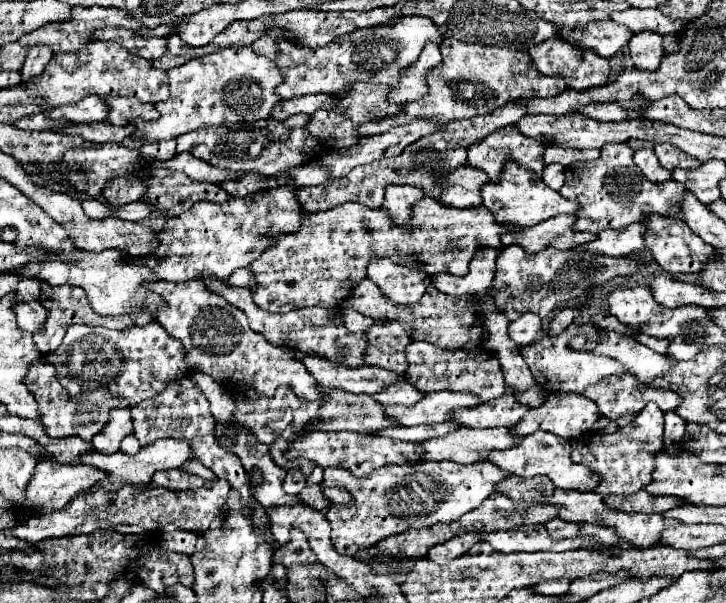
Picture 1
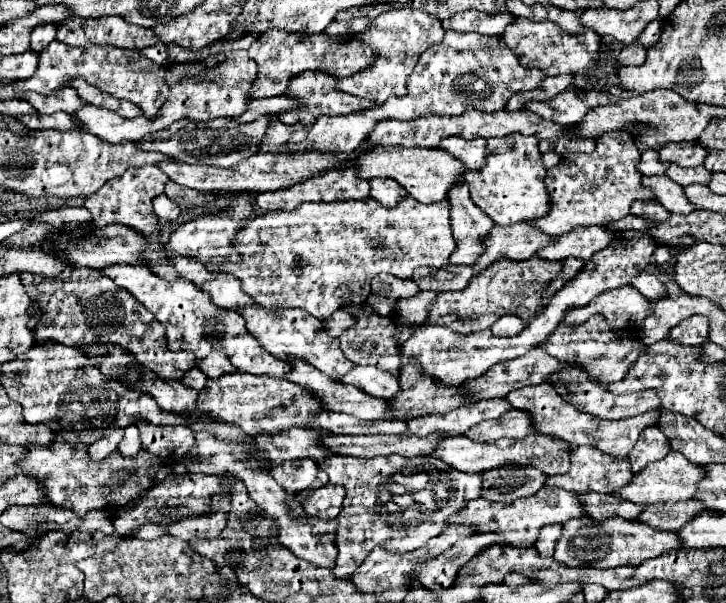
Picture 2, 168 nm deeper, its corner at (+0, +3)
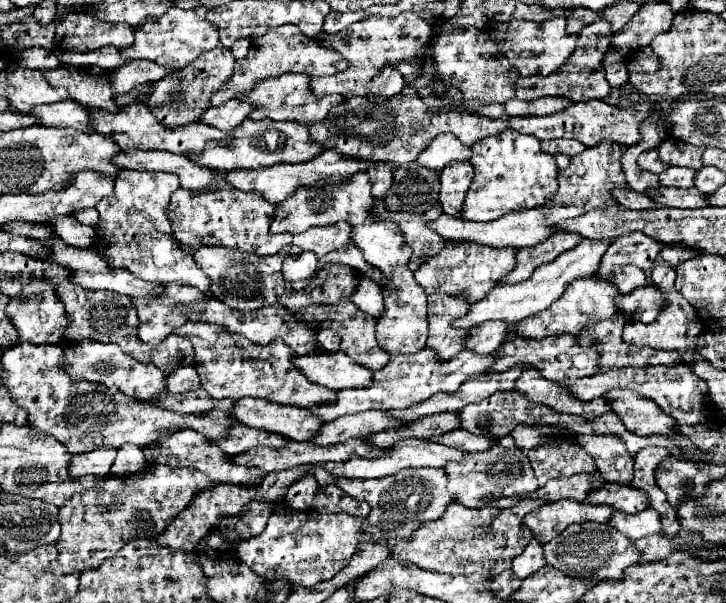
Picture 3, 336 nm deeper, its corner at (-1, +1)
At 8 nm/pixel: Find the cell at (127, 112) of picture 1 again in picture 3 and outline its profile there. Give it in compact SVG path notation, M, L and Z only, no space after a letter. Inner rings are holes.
M97 65L77 69L43 69L45 79L53 87L65 87L77 103L101 109L113 109L113 93L109 87L109 73Z

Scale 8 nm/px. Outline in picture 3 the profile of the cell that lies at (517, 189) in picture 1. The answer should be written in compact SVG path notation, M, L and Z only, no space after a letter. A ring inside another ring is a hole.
M505 129L495 137L485 137L483 141L477 141L471 147L469 161L475 169L475 179L459 213L459 217L467 221L487 223L511 211L543 207L559 187L559 167L555 163L555 157L539 149L539 139L513 129Z

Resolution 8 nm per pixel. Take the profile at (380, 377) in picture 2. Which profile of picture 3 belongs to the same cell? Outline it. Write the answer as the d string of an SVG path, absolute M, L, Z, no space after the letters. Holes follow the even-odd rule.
M343 351L313 353L307 357L295 355L293 365L309 381L315 381L317 385L323 385L327 389L351 389L371 385L371 371L349 361Z

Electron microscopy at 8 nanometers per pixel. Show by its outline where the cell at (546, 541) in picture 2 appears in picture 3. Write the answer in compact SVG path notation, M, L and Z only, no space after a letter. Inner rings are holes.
M531 541L527 549L519 557L515 557L511 571L515 573L517 579L527 579L529 575L537 573L541 567L545 567L543 561L543 545L539 541Z

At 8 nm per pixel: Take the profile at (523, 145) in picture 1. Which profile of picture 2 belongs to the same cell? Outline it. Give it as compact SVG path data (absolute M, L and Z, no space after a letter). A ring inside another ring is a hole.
M446 137L440 143L440 149L448 151L456 159L462 159L468 169L482 169L486 165L486 139L462 139L462 137Z

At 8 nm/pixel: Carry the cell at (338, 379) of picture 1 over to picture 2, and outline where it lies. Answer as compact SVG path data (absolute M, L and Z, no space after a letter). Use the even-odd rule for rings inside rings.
M254 305L254 307L246 307L238 313L246 319L248 331L262 343L262 347L266 351L270 351L278 359L290 359L290 357L302 359L302 361L314 365L318 371L322 371L324 375L328 375L334 381L338 381L338 377L342 377L354 369L354 363L350 363L350 359L346 359L346 355L342 355L342 349L338 347L338 339L330 337L328 331L322 329L324 323L314 319L312 315L306 315L306 311L302 311L302 309L282 311L282 309L264 309L260 305Z

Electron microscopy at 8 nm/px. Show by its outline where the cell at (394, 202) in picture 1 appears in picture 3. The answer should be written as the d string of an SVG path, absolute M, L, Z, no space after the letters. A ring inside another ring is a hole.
M375 163L367 169L367 175L373 183L373 197L375 199L383 199L387 189L391 187L391 173L393 173L393 165L391 163Z

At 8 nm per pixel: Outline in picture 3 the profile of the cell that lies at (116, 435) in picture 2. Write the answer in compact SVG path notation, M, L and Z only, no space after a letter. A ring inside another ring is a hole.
M95 449L91 453L81 453L79 457L71 457L69 461L69 477L81 479L85 475L105 477L115 461L115 449Z

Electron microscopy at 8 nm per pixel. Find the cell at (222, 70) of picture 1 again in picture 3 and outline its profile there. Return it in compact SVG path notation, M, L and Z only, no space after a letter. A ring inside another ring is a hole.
M65 99L51 105L39 105L27 115L37 119L37 125L45 127L73 127L73 129L91 129L87 125L87 109L73 99Z

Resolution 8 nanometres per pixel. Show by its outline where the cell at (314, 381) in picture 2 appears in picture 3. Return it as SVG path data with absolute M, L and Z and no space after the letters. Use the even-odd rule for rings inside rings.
M223 331L215 343L197 337L193 337L191 343L195 351L193 367L199 373L201 387L207 389L213 399L239 401L241 397L263 397L279 405L295 407L321 405L323 401L335 399L335 391L307 381L307 377L303 377L303 373L299 373L291 365L293 353L291 349L287 349L285 341L279 341L279 337L275 337L267 345L255 345L239 333Z

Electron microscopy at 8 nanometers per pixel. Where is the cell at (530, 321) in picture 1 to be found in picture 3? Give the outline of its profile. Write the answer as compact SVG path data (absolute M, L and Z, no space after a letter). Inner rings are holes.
M487 321L483 325L471 327L463 339L463 345L465 349L487 355L493 353L499 347L499 343L503 343L505 335L507 335L507 325L499 321Z

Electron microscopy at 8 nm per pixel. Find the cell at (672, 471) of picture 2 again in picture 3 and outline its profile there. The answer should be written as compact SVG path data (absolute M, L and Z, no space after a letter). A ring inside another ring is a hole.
M605 483L597 489L591 489L585 497L585 503L591 505L609 505L615 511L623 513L639 513L647 509L647 497L639 493L639 489L625 487L625 485L615 485L615 483Z

